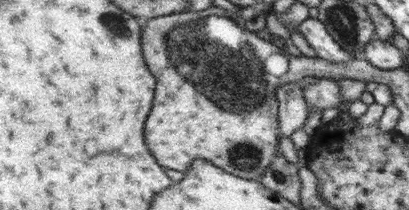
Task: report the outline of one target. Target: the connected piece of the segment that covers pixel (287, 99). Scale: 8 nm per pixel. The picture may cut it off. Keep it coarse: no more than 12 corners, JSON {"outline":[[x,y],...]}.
{"outline":[[300,82],[277,89],[278,128],[291,137],[308,107]]}

